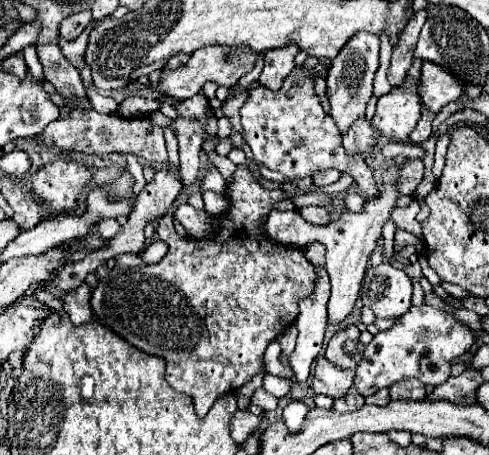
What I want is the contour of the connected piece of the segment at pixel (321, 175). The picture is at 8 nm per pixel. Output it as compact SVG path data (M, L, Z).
M330 168L330 170L324 170L324 172L316 172L316 176L312 176L312 182L314 182L314 186L322 188L322 186L328 186L328 184L334 184L338 178L340 178L340 172Z

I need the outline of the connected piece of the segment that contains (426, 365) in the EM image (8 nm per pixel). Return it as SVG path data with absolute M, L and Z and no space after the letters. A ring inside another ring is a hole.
M428 304L412 306L388 330L378 332L366 346L364 358L356 368L354 384L362 396L370 396L380 388L390 388L406 378L418 378L424 386L444 384L450 378L452 360L466 354L472 344L472 330L464 322L456 320L454 314Z

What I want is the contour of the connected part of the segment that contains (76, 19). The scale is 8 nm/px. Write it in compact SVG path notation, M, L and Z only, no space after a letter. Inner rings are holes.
M76 12L68 18L64 18L62 26L60 26L60 36L66 40L74 40L84 30L84 26L90 24L90 20L92 20L90 12Z

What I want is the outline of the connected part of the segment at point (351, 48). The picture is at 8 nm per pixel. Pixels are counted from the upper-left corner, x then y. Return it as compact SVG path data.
M358 32L332 60L328 76L326 76L326 92L330 102L330 116L338 126L338 132L344 136L348 128L366 116L366 104L372 96L372 80L374 72L378 70L378 52L380 52L380 38L368 32Z

